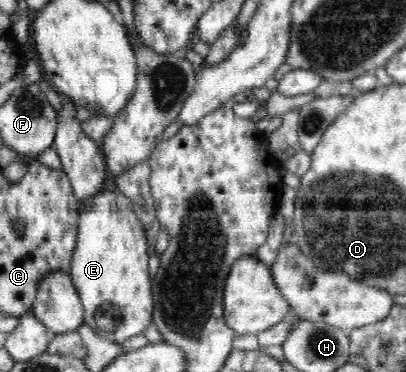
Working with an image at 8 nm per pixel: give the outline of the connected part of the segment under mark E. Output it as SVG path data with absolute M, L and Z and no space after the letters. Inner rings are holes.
M103 189L87 203L83 203L82 209L79 213L77 243L69 274L83 304L84 323L101 338L123 344L132 337L144 333L153 320L152 279L147 266L152 247L147 242L145 229L135 213L132 199L125 197L117 189Z

